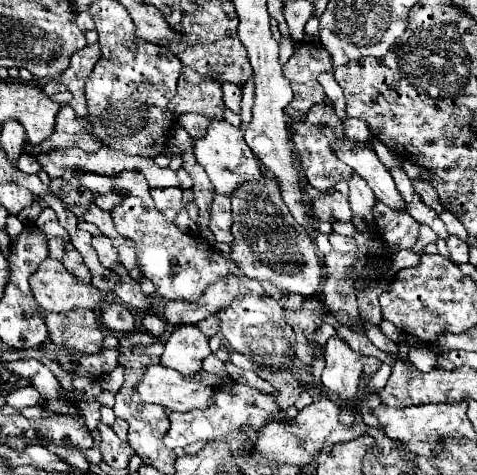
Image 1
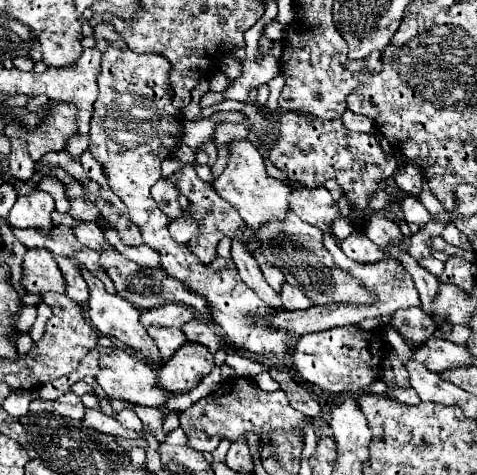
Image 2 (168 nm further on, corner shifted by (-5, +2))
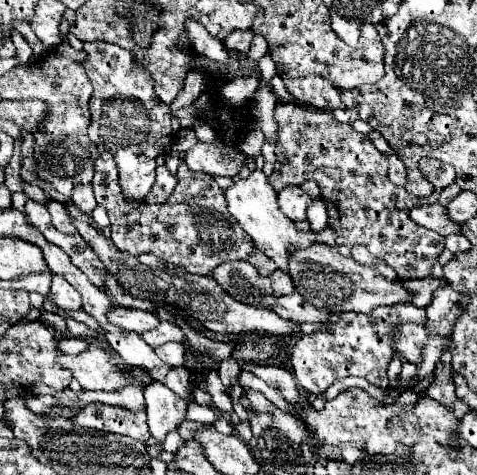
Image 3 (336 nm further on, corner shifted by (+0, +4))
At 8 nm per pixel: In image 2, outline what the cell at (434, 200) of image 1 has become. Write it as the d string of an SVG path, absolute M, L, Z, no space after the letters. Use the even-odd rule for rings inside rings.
M408 165L408 167L404 167L398 175L394 175L394 181L396 181L396 185L398 185L402 191L420 197L420 193L422 193L424 173L422 173L418 167Z

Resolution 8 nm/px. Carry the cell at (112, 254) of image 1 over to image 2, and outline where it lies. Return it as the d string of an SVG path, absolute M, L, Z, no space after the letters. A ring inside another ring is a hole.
M80 221L78 227L74 227L74 235L82 245L86 245L86 247L98 251L98 253L100 253L100 245L106 243L106 237L104 237L102 229L96 223Z

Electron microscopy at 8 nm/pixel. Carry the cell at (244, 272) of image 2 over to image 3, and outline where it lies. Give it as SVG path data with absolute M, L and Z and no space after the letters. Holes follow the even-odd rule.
M299 293L277 297L277 305L273 307L273 311L293 323L325 323L329 319L327 309L315 309Z

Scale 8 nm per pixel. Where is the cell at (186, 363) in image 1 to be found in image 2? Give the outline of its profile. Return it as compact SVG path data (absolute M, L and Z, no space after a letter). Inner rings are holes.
M182 345L166 363L162 363L158 377L160 385L170 393L184 393L200 383L214 369L214 355L204 345Z

